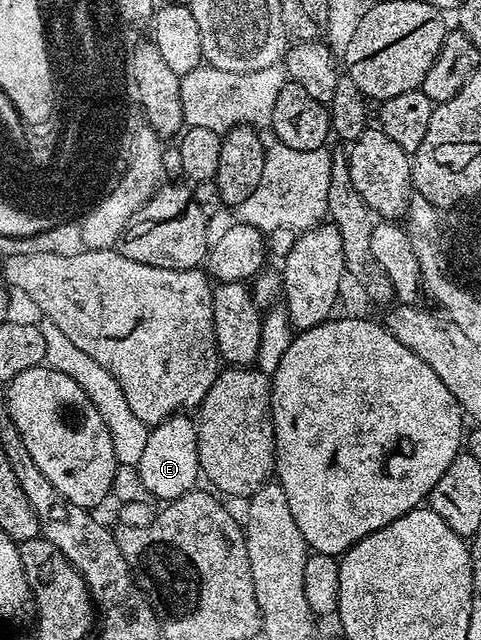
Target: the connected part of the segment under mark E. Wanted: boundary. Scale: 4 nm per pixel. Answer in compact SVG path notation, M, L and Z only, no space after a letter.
M185 412L176 413L166 417L159 425L153 426L148 435L148 441L144 443L144 451L140 454L137 463L141 482L144 483L155 502L167 503L180 499L186 492L192 490L199 484L200 470L198 467L198 434L193 420L190 421Z

